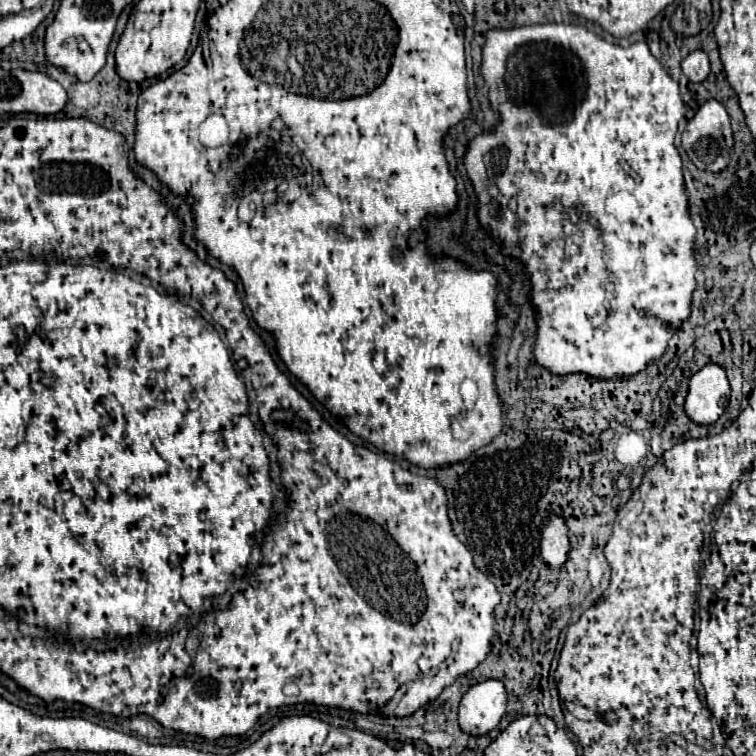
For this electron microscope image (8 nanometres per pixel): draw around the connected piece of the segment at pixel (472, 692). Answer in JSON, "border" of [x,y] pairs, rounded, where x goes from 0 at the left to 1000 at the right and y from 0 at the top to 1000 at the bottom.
{"border":[[[642,899],[623,907],[607,931],[607,960],[612,968],[636,974],[657,963],[668,944],[671,915],[663,899]]]}

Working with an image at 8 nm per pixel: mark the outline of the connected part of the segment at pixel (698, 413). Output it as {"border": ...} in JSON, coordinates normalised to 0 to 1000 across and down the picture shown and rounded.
{"border":[[[948,481],[930,484],[911,503],[906,526],[906,548],[925,563],[938,563],[951,556],[964,532],[964,503]]]}

